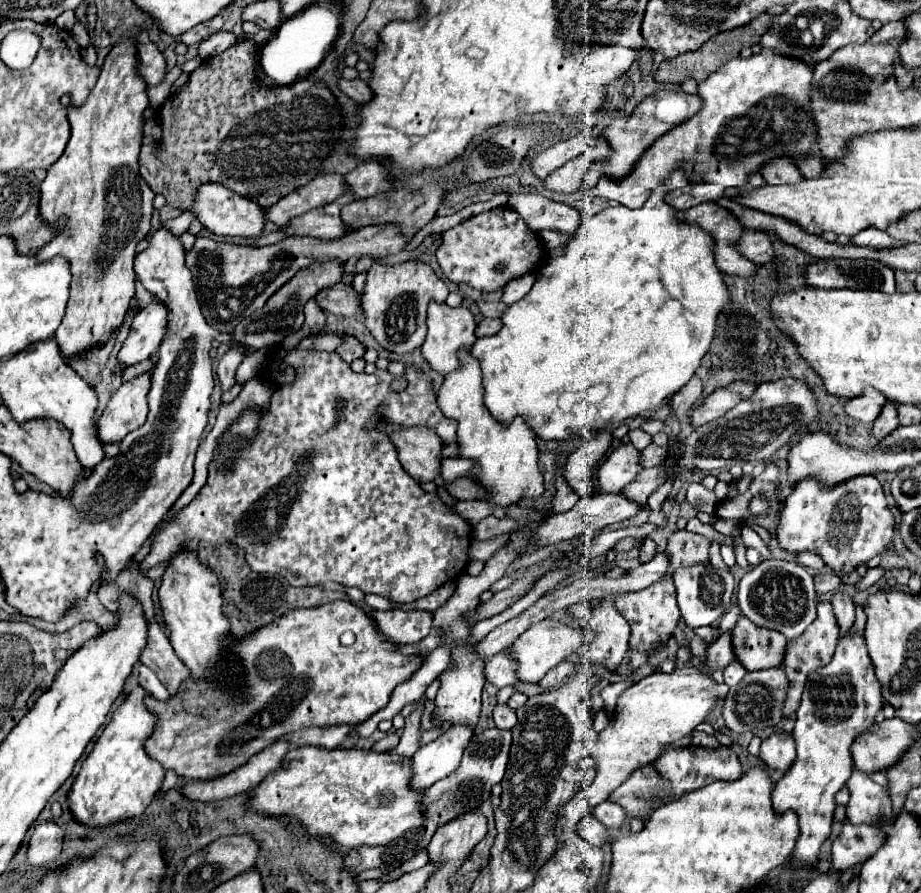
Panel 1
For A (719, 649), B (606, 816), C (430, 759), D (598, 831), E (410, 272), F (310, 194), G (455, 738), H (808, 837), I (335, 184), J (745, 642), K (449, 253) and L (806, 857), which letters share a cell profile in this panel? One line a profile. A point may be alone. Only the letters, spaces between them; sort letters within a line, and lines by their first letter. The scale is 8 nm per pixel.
A
B
C G
D
E
F I
H L
J
K

